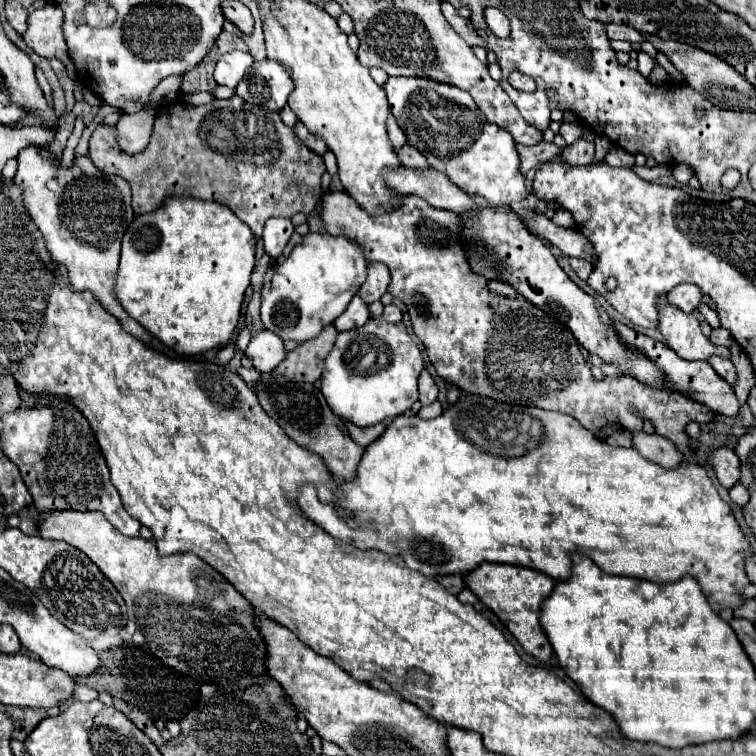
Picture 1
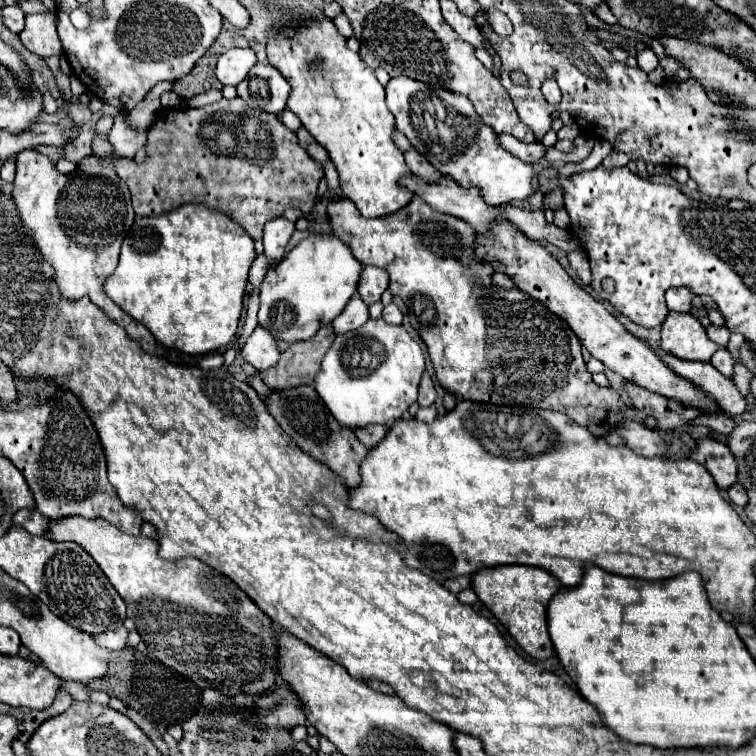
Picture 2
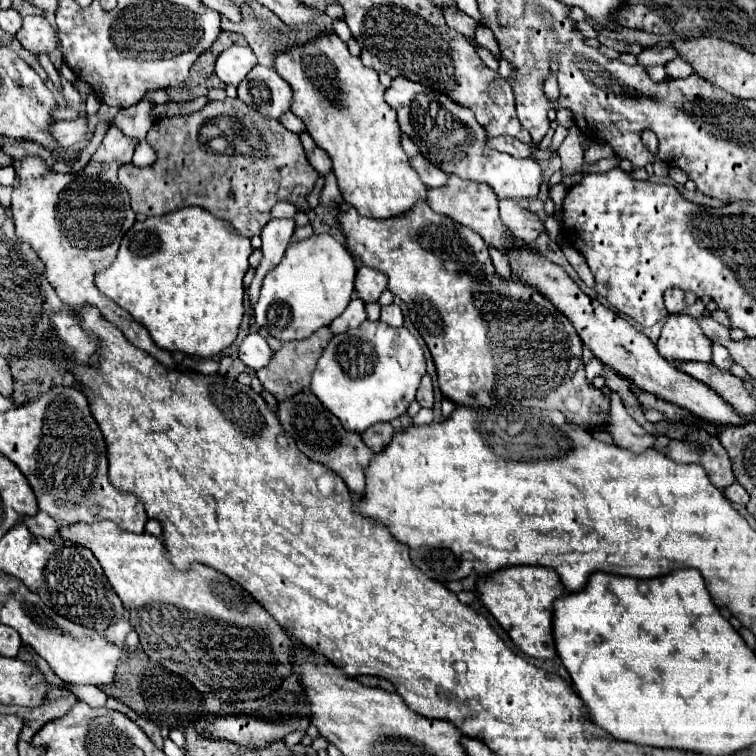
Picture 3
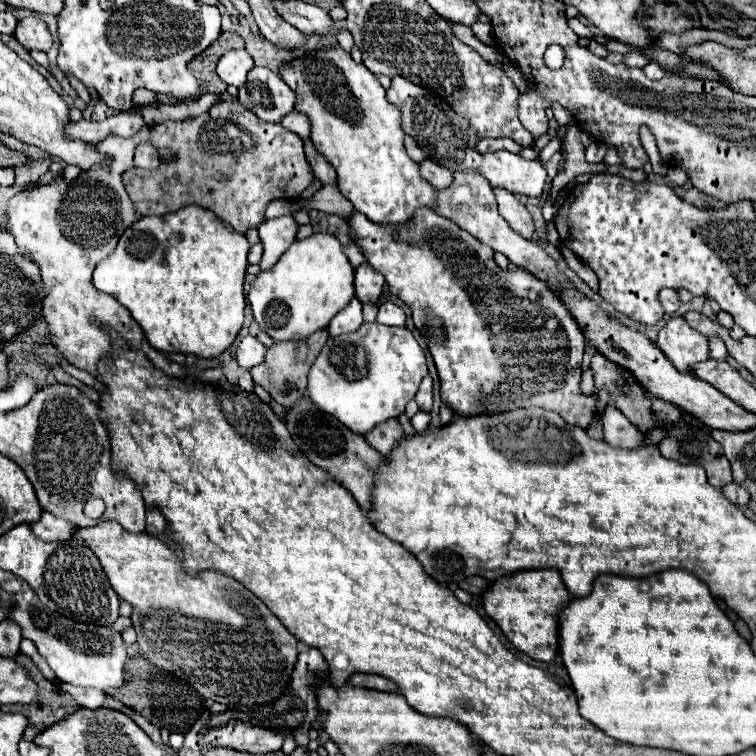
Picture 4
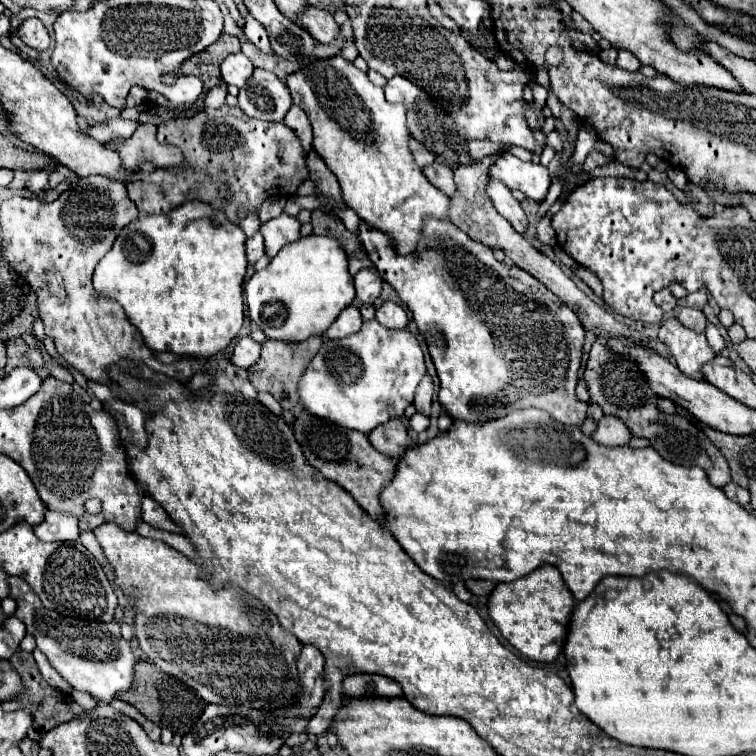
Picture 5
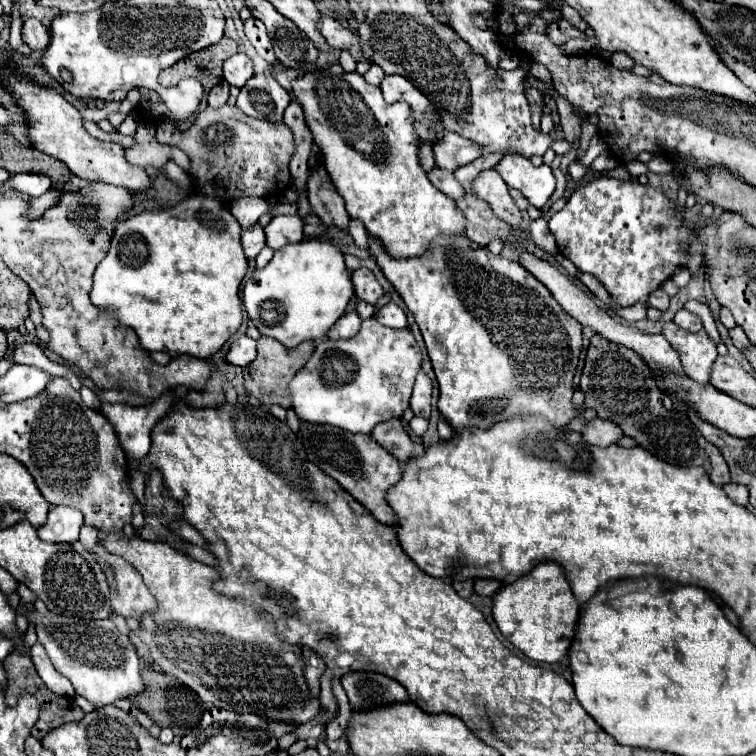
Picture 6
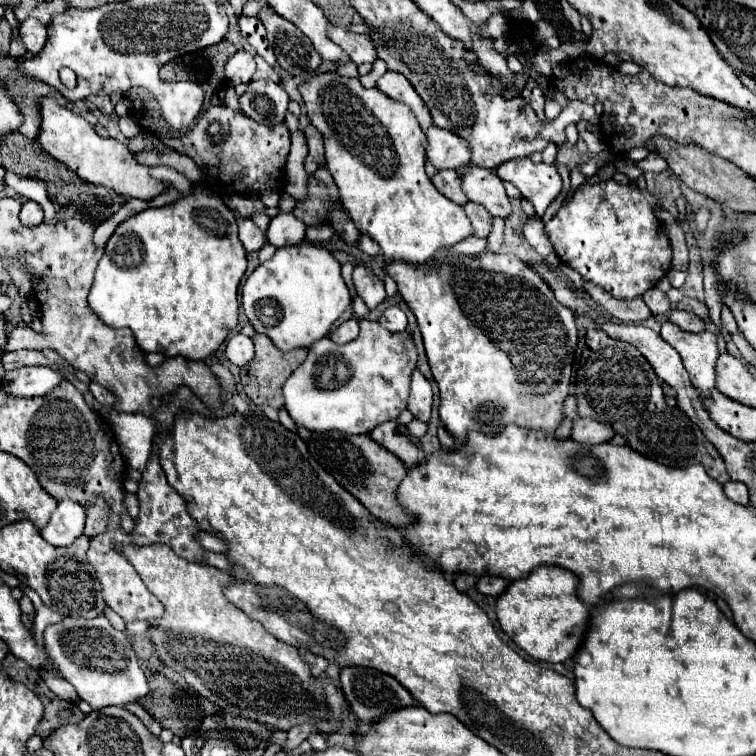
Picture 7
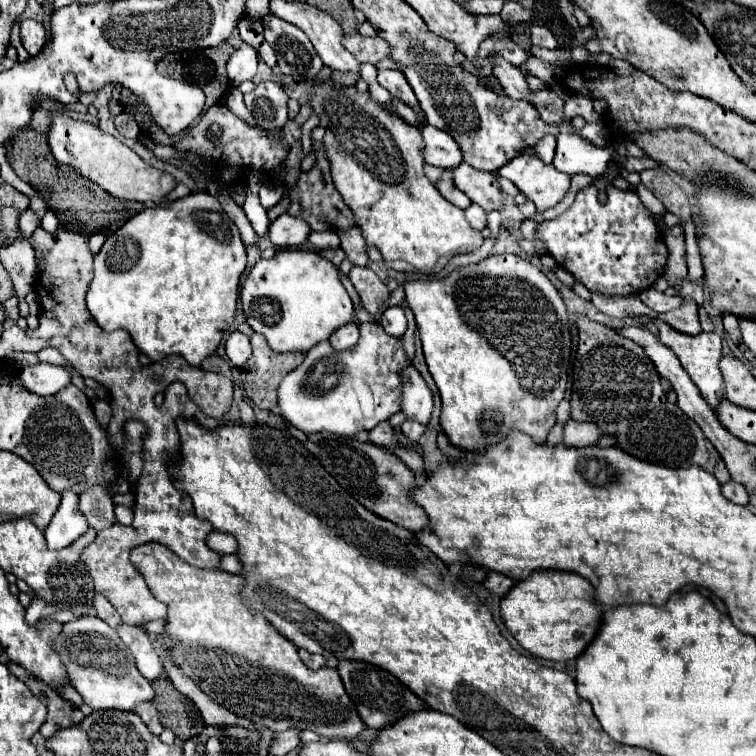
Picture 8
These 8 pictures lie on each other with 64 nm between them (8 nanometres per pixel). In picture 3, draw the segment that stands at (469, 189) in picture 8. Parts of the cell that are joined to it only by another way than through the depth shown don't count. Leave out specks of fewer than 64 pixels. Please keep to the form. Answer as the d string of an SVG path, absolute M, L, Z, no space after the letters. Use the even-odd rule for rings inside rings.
M500 200L500 218L504 222L504 226L520 240L524 240L526 244L534 244L534 240L546 232L542 220L532 214L530 210L522 208L516 200Z

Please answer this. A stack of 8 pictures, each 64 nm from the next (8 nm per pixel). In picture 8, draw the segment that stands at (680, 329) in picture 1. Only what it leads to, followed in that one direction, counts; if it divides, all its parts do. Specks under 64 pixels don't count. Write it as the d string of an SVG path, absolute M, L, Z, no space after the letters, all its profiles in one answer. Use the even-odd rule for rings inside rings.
M658 320L658 330L660 330L660 340L662 344L666 344L678 358L680 358L680 364L682 368L690 374L692 382L698 386L702 398L712 406L716 408L716 404L724 398L724 392L722 392L722 376L720 376L720 368L718 368L718 360L720 360L720 354L722 354L722 338L716 334L716 332L700 332L696 336L686 336L674 328L670 328L666 322Z

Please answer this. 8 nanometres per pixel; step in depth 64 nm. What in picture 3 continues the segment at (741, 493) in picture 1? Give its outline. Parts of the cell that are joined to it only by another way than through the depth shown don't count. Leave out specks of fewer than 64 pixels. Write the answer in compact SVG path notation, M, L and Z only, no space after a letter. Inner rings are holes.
M734 482L732 486L728 486L728 488L724 490L724 494L726 494L726 498L728 498L730 502L736 502L736 504L746 504L746 502L748 502L748 492L746 492L738 482Z

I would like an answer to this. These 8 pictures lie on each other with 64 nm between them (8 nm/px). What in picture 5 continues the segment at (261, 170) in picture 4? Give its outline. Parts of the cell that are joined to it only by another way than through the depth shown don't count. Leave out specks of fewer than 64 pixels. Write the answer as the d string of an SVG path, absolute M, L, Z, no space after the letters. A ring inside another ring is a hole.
M228 104L212 110L204 110L196 114L194 118L188 120L168 120L158 126L158 142L160 144L174 144L182 150L184 154L184 164L178 168L172 168L174 176L150 176L150 180L144 180L144 172L138 170L136 176L132 176L126 182L128 196L134 200L140 212L144 214L168 214L170 210L182 206L184 202L190 200L200 200L210 204L212 208L216 206L226 214L226 218L232 224L240 224L240 218L244 218L248 212L260 208L260 204L272 196L272 194L282 194L282 196L292 196L298 186L308 178L308 168L306 168L306 154L304 148L298 140L298 136L282 122L260 122L256 118L246 116L238 106L232 108Z

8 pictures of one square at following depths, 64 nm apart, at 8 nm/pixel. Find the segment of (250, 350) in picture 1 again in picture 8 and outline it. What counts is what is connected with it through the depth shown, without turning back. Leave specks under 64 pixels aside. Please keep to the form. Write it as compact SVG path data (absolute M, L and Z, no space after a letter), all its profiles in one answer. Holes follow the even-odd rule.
M232 332L226 342L226 356L234 366L242 366L252 356L250 338L244 336L242 332Z

